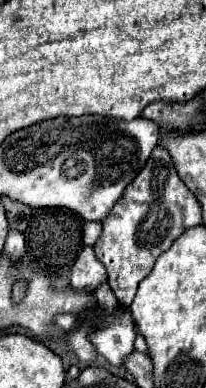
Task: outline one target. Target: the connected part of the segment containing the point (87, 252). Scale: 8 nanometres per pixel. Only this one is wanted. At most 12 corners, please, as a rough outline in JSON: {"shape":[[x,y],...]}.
{"shape":[[85,247],[73,269],[75,289],[95,291],[107,279],[93,247]]}

